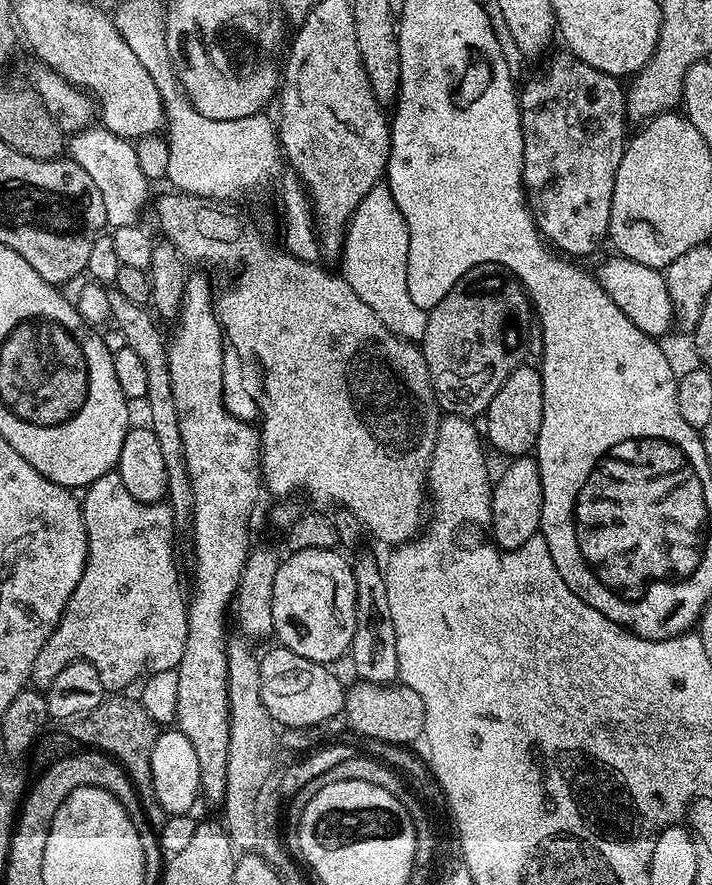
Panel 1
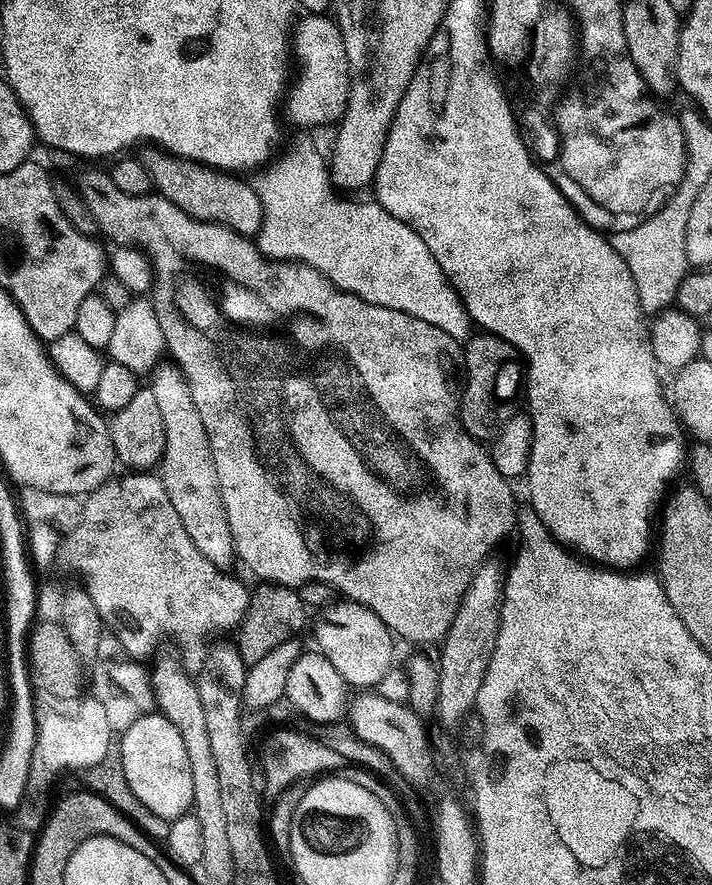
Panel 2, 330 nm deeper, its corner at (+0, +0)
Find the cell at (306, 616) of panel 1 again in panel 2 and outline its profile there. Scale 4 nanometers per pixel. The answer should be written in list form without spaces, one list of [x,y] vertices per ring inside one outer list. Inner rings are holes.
[[[351,602],[340,603],[344,604],[332,604],[325,610],[324,621],[316,628],[319,651],[323,652],[330,666],[342,674],[345,685],[356,690],[375,689],[382,682],[386,670],[394,666],[392,632],[384,625],[382,618],[378,618],[378,614],[366,606]]]

